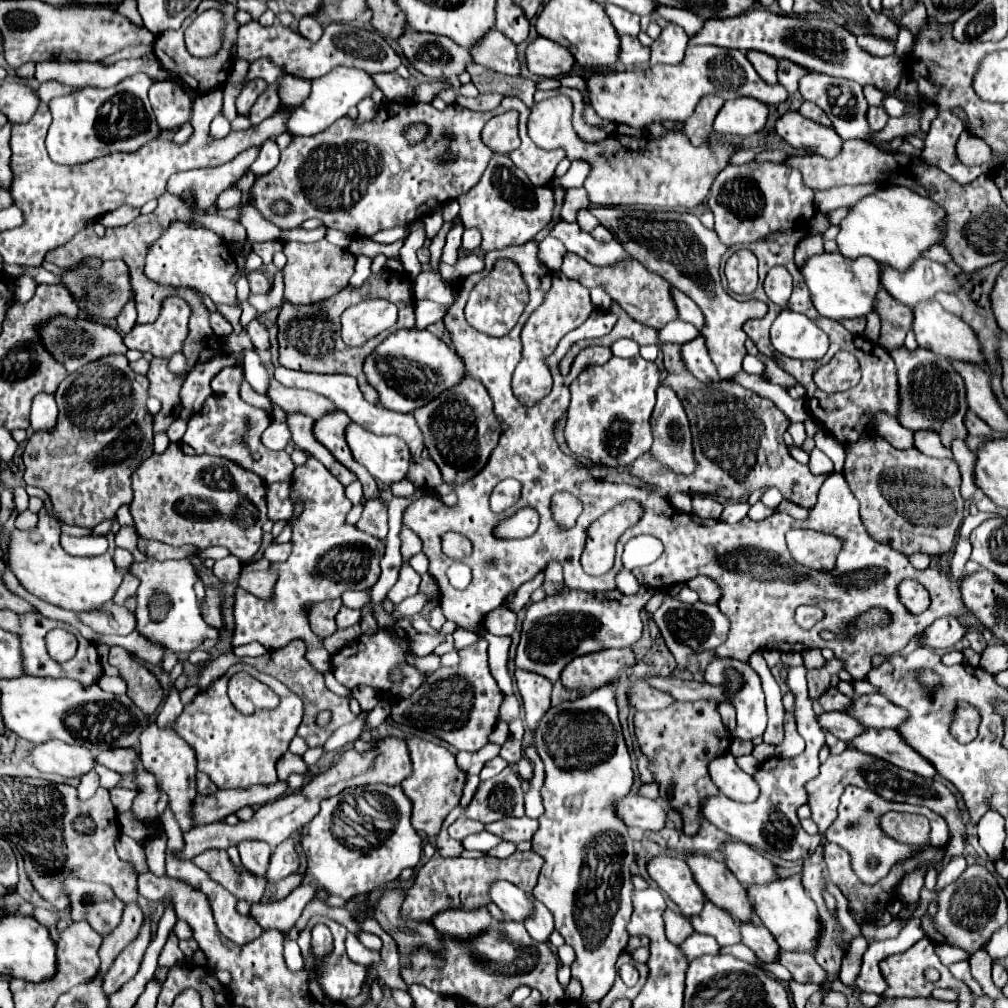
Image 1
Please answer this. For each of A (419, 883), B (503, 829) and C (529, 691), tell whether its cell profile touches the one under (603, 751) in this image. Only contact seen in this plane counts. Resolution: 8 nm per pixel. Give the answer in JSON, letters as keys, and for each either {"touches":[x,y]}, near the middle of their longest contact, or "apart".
{"A":{"touches":[540,870]},"B":{"touches":[536,830]},"C":{"touches":[541,717]}}

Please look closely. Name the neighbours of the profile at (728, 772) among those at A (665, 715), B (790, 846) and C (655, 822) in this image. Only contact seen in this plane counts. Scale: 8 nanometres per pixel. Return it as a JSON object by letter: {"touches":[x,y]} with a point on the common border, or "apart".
{"A":{"touches":[708,771]},"B":{"touches":[743,801]},"C":"apart"}

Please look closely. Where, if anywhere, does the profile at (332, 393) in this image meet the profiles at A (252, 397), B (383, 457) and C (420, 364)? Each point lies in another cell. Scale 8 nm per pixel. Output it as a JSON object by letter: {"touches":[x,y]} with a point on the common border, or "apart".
{"A":"apart","B":{"touches":[386,434]},"C":{"touches":[393,410]}}

